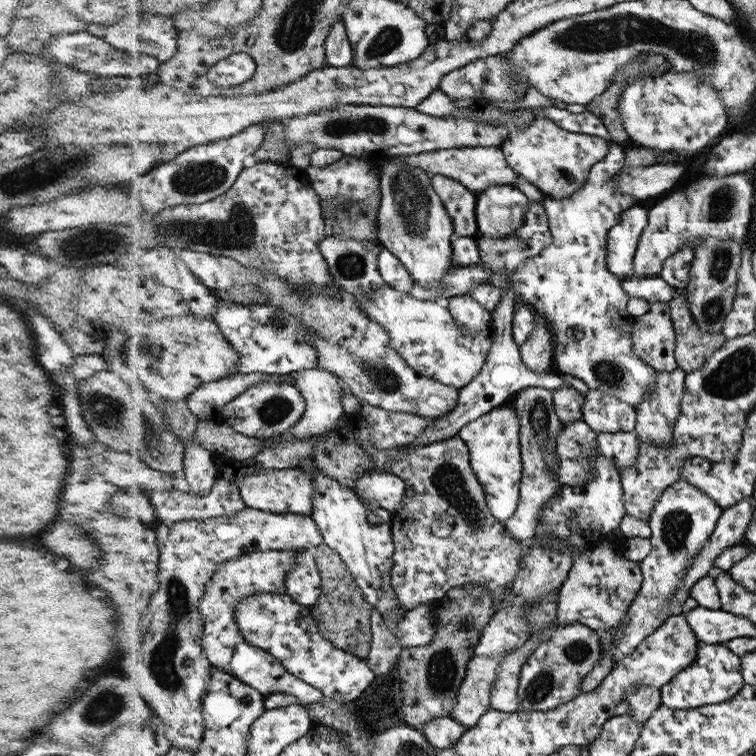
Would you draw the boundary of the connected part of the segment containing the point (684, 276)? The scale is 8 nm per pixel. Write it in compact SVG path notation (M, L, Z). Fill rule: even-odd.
M684 244L674 255L669 256L663 263L659 277L672 288L687 287L689 282L689 271L692 267L695 252Z

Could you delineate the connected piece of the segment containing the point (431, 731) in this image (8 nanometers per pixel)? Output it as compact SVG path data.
M438 717L426 722L420 729L425 740L434 748L451 748L459 743L465 732L464 726L458 724L454 718Z

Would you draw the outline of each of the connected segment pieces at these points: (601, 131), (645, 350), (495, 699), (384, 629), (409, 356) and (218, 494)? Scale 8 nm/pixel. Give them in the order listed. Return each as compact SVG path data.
M558 107L544 108L544 117L552 119L562 129L578 134L590 134L594 136L602 136L609 142L612 141L612 134L608 131L608 127L604 125L604 121L594 116L587 110L574 114L572 110L566 110Z
M656 302L648 312L636 318L633 327L633 349L654 367L656 372L676 370L677 332L673 327L669 304Z
M530 639L520 648L506 654L500 662L498 678L494 680L494 686L490 690L490 705L494 710L507 713L520 711L520 699L518 699L518 680L522 674L522 666L526 664L528 656L540 646L540 639Z
M378 609L373 614L373 629L374 644L367 660L378 675L386 674L396 667L402 646L396 640L395 633L388 628L384 617L378 613Z
M385 284L373 296L359 298L363 312L390 336L390 346L419 375L437 379L445 386L462 389L478 376L489 356L488 333L463 330L454 320L447 304L422 300L411 293L395 290Z
M220 478L216 486L208 494L194 495L190 492L180 490L146 491L146 494L152 497L153 503L157 506L160 521L170 520L174 523L182 520L206 520L216 517L232 517L238 512L244 511L248 507L248 503L244 500L241 493L241 485L236 481L230 481Z

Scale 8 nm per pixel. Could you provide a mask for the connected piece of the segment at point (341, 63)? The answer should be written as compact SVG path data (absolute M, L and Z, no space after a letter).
M345 21L334 24L328 42L326 42L326 50L329 52L328 66L346 67L354 65L356 54Z

